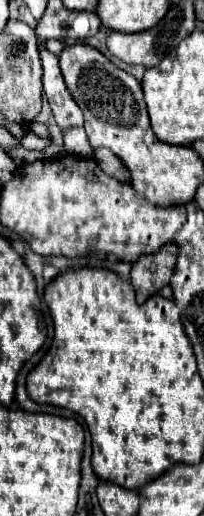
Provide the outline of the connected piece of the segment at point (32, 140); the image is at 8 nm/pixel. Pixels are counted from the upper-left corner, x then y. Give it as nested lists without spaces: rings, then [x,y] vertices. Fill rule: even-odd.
[[[26,130],[26,136],[24,136],[24,140],[22,140],[22,146],[26,146],[28,150],[44,150],[48,144],[50,144],[48,140],[38,138],[36,134],[32,134],[32,132],[28,132],[28,130]]]

